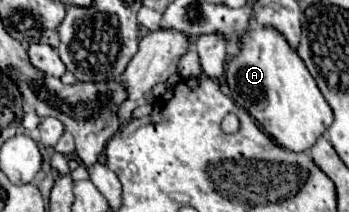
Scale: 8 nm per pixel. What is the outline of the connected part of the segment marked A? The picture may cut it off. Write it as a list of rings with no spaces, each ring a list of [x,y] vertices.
[[[271,27],[249,29],[239,47],[239,55],[235,55],[225,69],[235,103],[253,115],[283,149],[295,153],[309,151],[319,135],[325,133],[327,125],[333,123],[333,111],[305,63],[289,47],[285,37]]]

